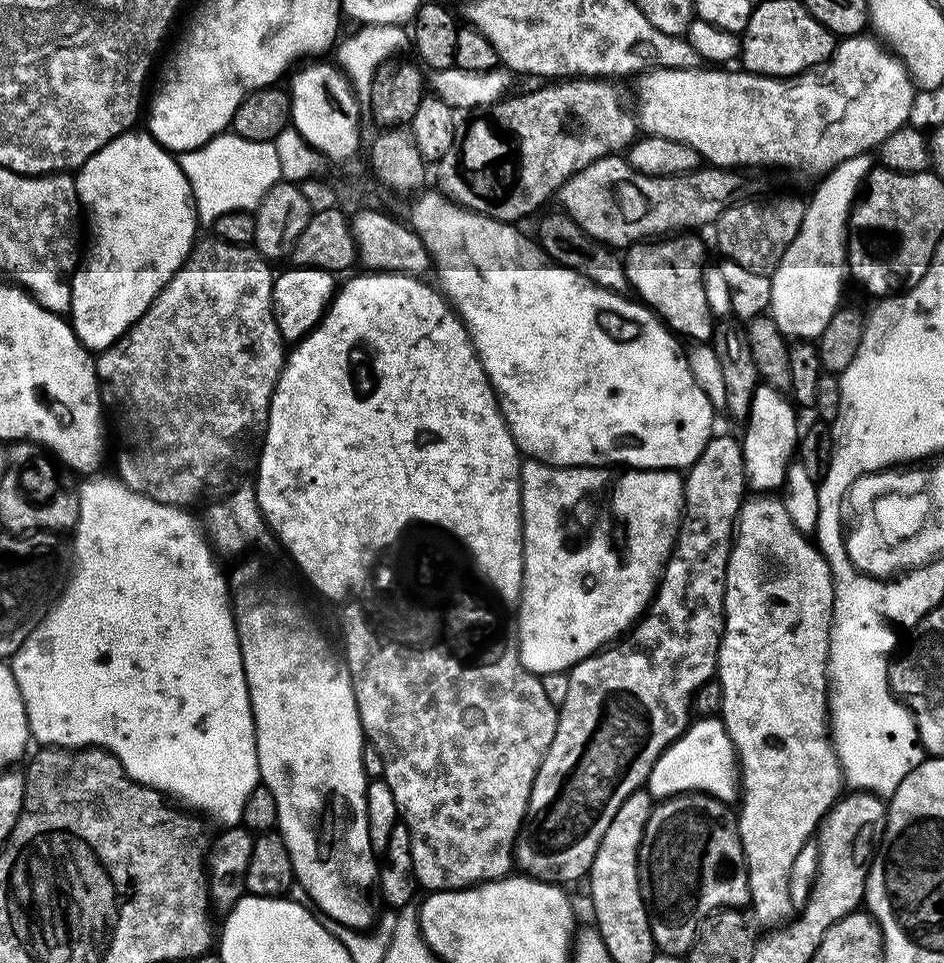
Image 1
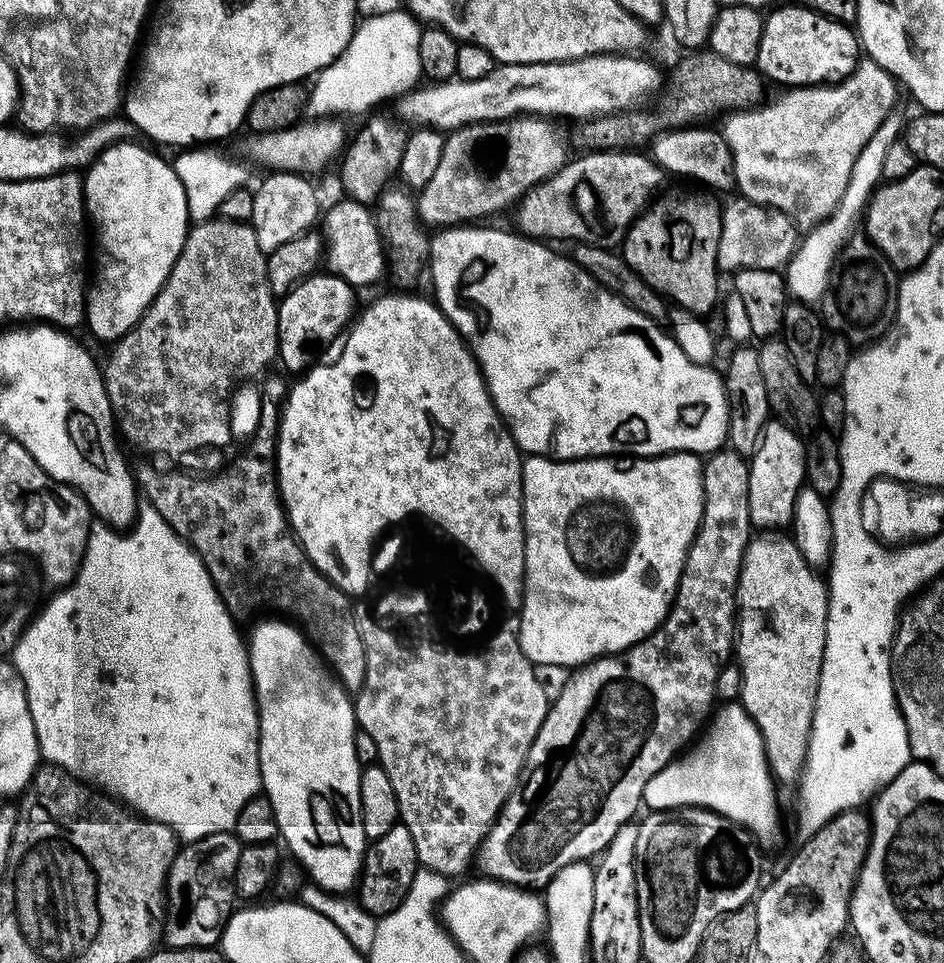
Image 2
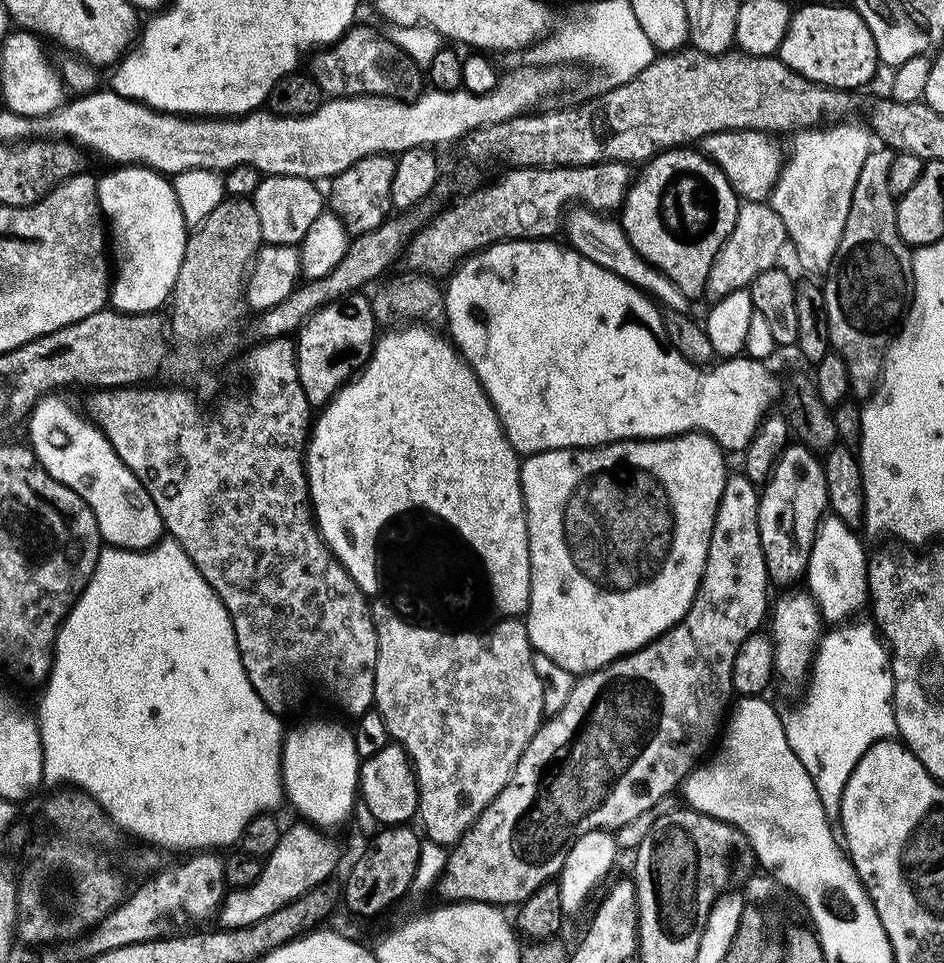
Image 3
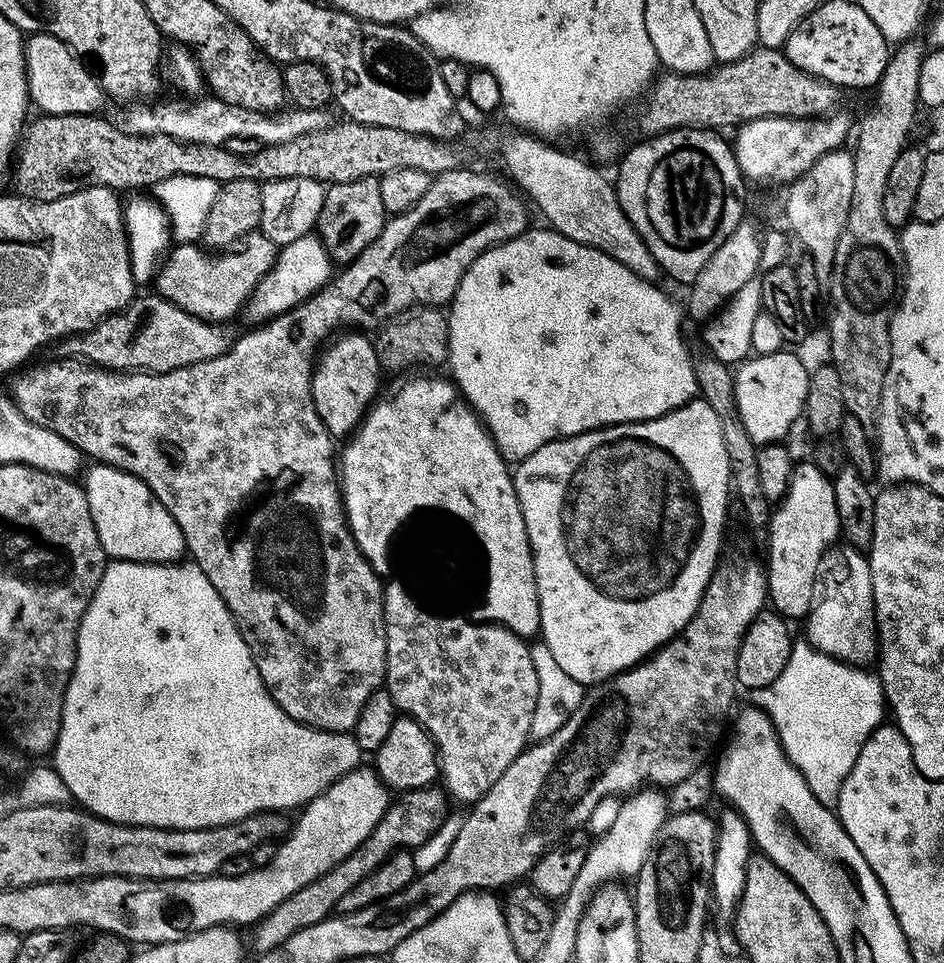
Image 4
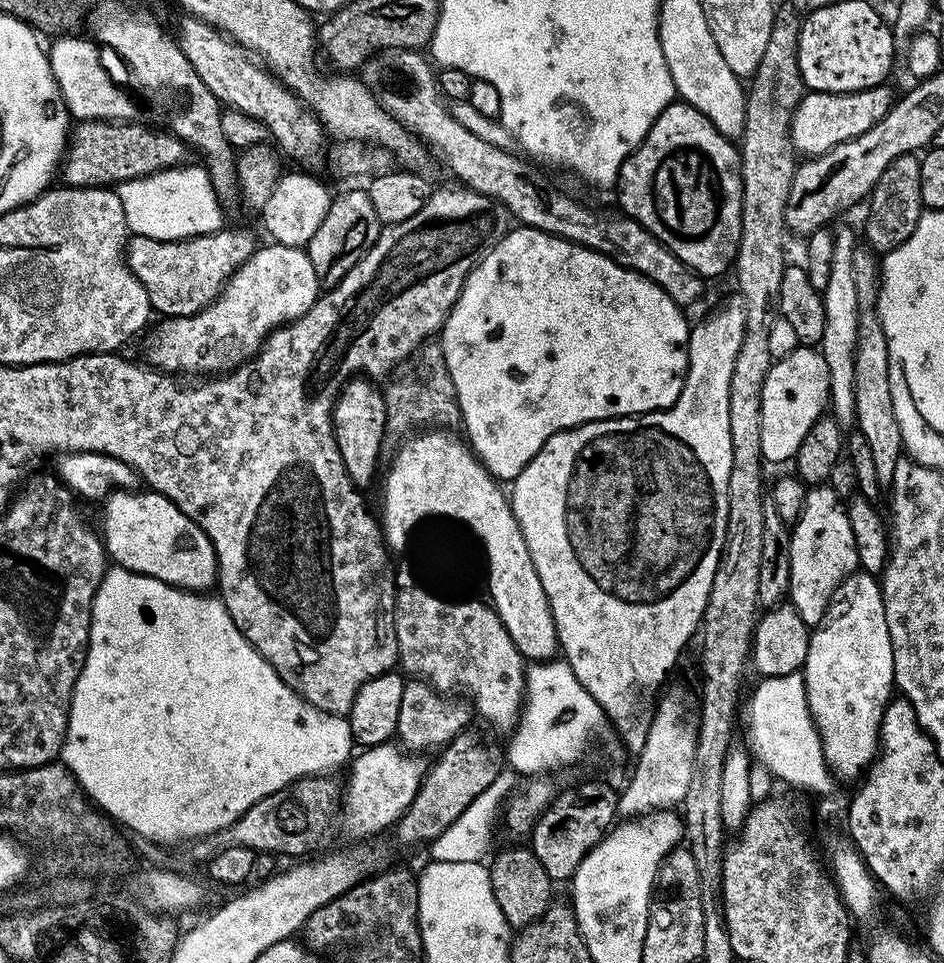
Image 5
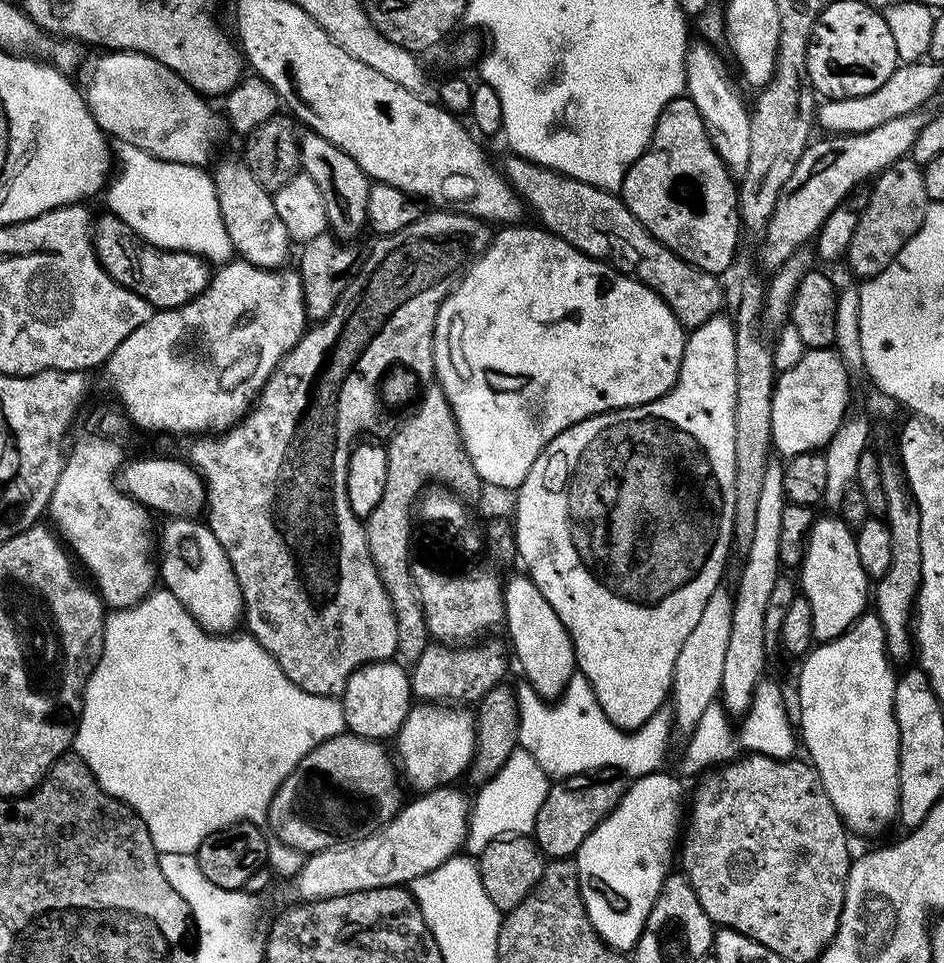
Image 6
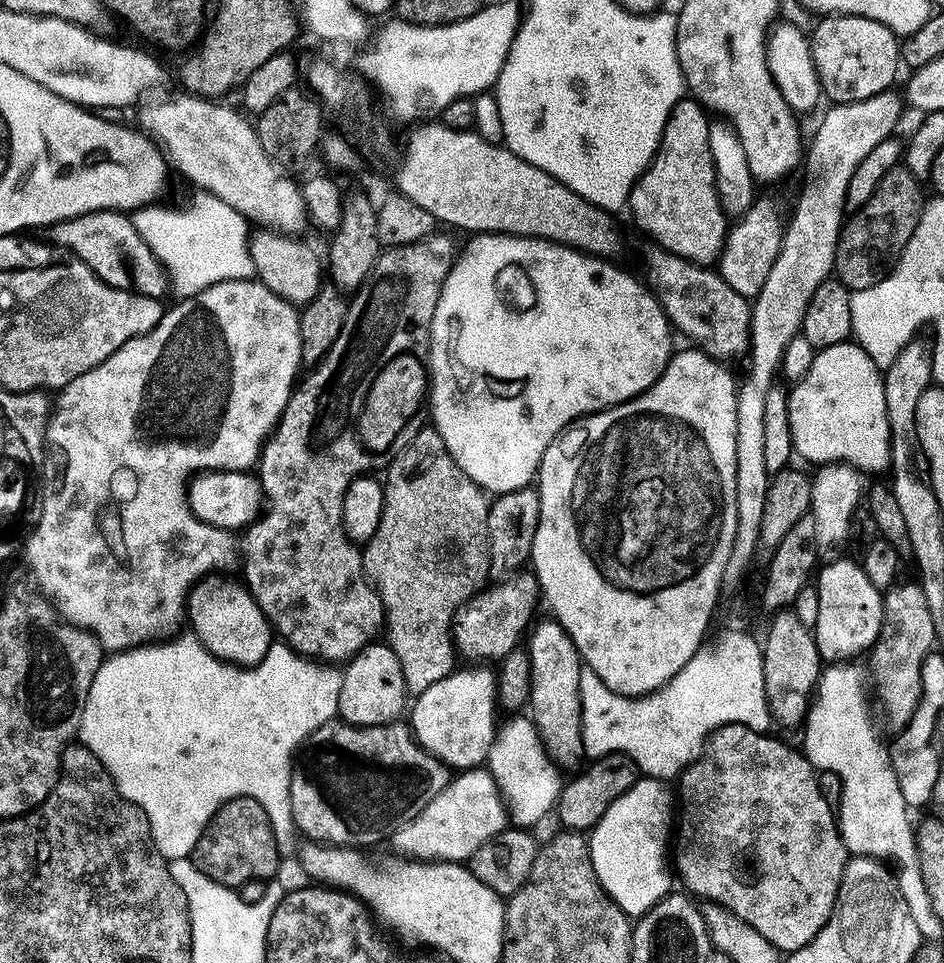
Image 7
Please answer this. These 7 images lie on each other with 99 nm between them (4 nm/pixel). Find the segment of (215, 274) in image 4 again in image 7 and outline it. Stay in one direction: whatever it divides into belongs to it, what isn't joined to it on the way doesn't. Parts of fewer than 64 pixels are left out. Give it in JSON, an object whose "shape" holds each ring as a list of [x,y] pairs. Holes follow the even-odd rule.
{"shape":[[[87,212],[51,225],[51,243],[57,249],[69,248],[102,282],[140,296],[164,298],[169,295],[170,281],[164,266],[146,246],[142,234],[132,225],[131,215],[117,212]]]}

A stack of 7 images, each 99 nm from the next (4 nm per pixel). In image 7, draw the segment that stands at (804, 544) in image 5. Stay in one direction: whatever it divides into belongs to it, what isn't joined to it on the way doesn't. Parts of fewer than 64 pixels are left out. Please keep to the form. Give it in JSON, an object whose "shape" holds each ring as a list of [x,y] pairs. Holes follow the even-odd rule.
{"shape":[[[832,560],[823,568],[814,580],[818,590],[818,622],[814,629],[817,649],[824,662],[852,662],[871,650],[879,638],[884,597],[857,561]]]}

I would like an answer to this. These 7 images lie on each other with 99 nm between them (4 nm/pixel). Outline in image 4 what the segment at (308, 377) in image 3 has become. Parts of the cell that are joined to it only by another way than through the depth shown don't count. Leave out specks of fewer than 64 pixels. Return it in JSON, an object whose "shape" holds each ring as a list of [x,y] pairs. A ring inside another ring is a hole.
{"shape":[[[348,330],[337,335],[319,353],[314,364],[312,373],[314,410],[318,410],[318,418],[322,418],[326,430],[333,438],[351,437],[352,433],[359,428],[360,423],[364,421],[364,417],[368,415],[369,408],[381,395],[380,359],[376,353],[375,343],[364,336],[367,335],[360,330]]]}

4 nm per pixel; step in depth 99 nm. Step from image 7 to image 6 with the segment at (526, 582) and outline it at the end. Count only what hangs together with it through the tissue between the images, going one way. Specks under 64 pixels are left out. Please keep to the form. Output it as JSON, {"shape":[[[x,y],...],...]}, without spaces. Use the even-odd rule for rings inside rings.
{"shape":[[[487,640],[473,643],[471,646],[429,643],[410,668],[413,697],[420,702],[459,702],[464,706],[479,702],[488,691],[505,679],[508,660],[510,664],[506,648],[504,653],[504,648],[498,641]]]}

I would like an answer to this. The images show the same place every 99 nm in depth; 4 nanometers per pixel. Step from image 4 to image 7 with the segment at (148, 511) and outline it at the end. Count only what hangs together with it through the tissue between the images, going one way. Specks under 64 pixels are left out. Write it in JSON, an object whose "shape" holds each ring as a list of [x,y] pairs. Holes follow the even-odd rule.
{"shape":[[[213,574],[199,580],[188,596],[186,620],[189,625],[192,623],[191,635],[200,640],[210,654],[226,664],[251,666],[258,663],[274,643],[274,633],[247,587],[239,579],[228,579],[232,578],[224,574]]]}

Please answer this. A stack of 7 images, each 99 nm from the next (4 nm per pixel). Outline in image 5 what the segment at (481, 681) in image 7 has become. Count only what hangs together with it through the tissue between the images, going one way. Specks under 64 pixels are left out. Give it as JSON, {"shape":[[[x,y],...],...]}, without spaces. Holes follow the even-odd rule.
{"shape":[[[392,742],[364,748],[361,753],[351,761],[352,773],[348,776],[348,784],[346,780],[343,785],[338,813],[338,828],[340,824],[352,842],[367,841],[372,838],[368,836],[376,836],[387,828],[389,831],[402,818],[410,802],[414,802],[426,773],[426,764],[420,761],[423,759],[419,755],[409,754]]]}

